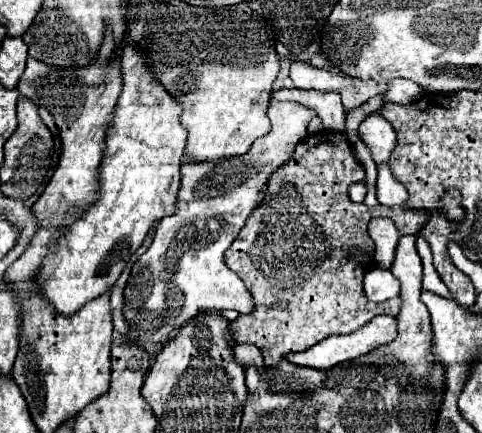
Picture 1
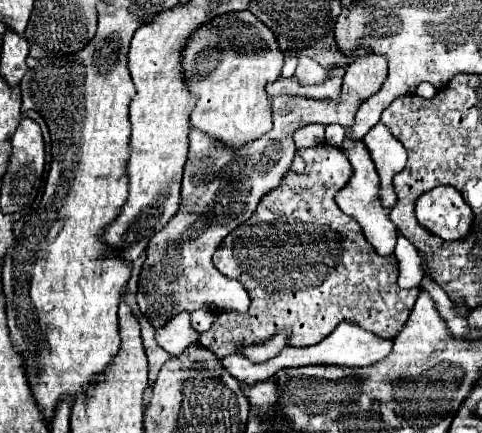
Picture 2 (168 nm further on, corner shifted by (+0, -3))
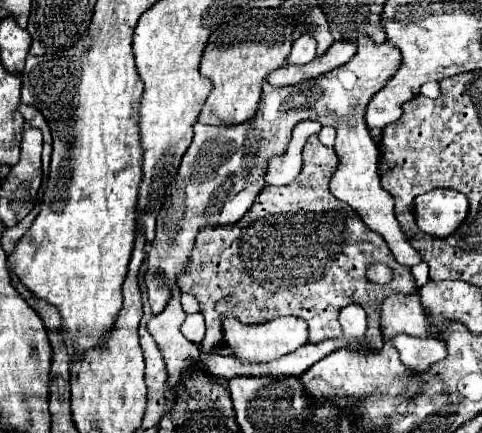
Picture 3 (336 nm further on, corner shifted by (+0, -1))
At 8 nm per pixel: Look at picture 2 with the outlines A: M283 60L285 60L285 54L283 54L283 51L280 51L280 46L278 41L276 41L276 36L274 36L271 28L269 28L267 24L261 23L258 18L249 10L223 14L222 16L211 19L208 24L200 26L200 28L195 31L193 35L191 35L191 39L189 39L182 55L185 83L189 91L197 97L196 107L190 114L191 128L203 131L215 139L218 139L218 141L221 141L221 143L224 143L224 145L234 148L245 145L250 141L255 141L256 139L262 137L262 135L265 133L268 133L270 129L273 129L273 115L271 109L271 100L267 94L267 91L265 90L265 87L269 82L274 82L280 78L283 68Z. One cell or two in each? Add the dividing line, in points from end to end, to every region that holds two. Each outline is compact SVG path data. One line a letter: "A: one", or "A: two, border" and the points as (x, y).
A: one

